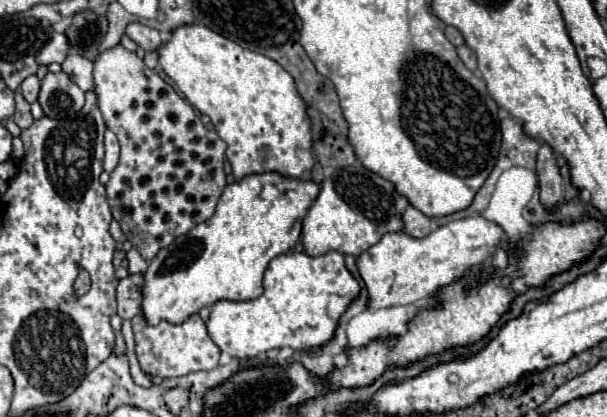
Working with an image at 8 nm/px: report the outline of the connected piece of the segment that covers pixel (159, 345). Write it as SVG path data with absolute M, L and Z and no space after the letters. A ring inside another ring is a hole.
M138 313L132 319L132 329L134 329L134 339L136 339L136 357L138 357L140 369L146 375L170 379L170 377L182 377L182 375L194 373L194 371L210 371L218 365L220 349L208 337L206 325L198 313L190 315L180 325L174 325L168 321L160 321L158 325L150 325L144 319L144 315Z

